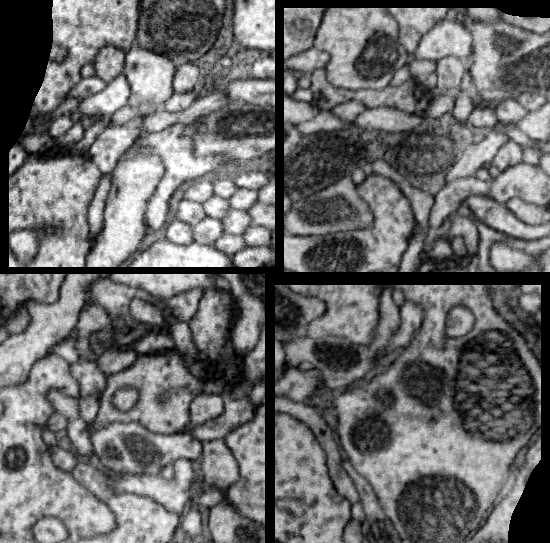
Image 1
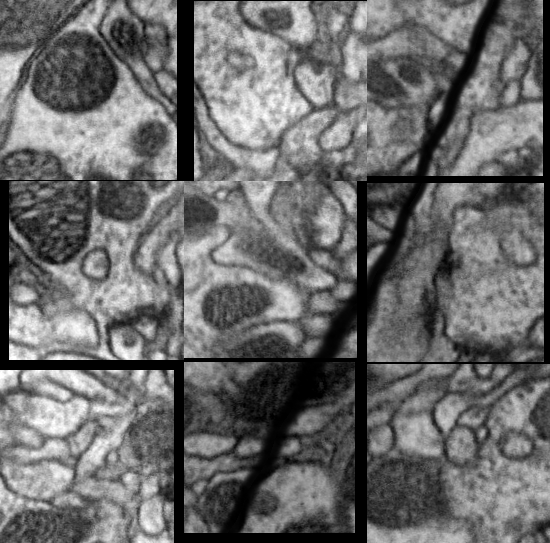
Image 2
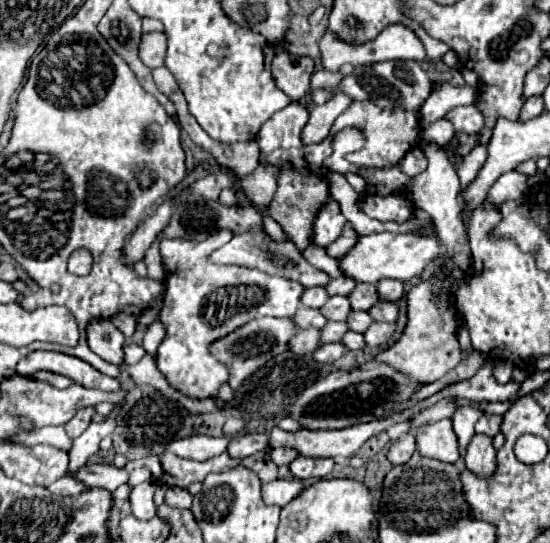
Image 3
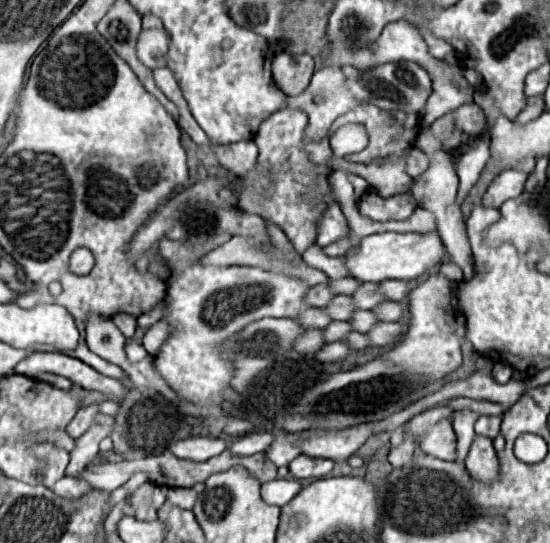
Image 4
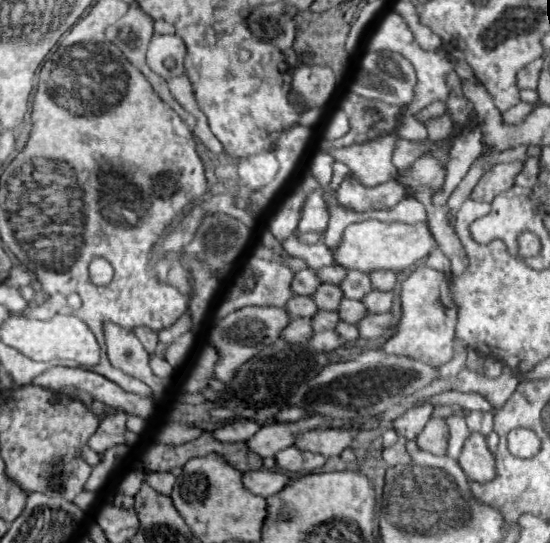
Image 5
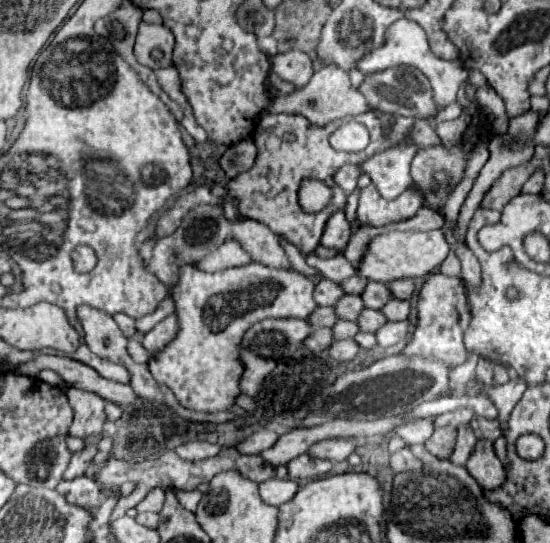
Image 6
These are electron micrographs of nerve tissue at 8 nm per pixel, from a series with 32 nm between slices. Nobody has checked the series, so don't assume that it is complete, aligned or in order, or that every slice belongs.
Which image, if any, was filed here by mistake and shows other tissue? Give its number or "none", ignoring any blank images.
none

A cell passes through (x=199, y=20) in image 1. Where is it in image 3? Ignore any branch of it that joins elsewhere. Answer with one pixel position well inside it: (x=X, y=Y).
(x=423, y=517)

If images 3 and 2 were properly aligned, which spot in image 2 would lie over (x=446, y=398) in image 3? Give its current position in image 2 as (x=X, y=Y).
(x=425, y=391)

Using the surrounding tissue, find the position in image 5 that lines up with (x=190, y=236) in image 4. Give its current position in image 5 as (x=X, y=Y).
(x=208, y=248)

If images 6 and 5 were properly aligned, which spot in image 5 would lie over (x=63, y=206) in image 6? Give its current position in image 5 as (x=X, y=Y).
(x=77, y=215)

